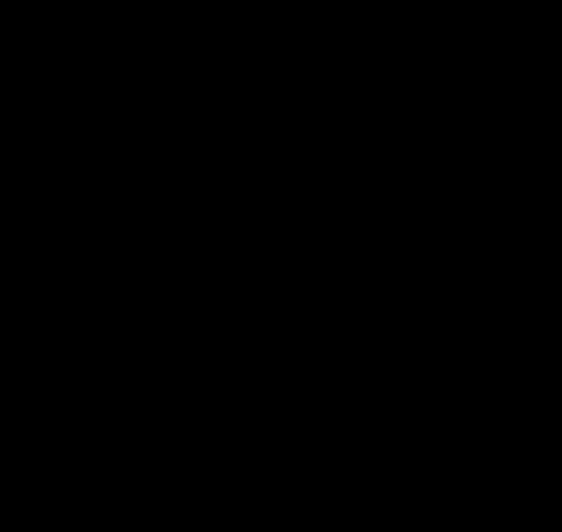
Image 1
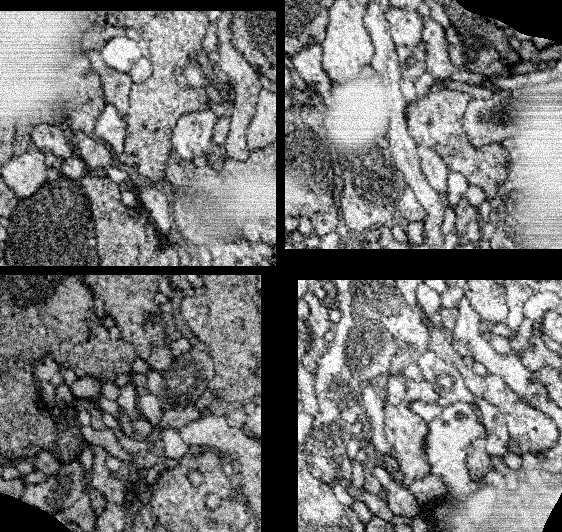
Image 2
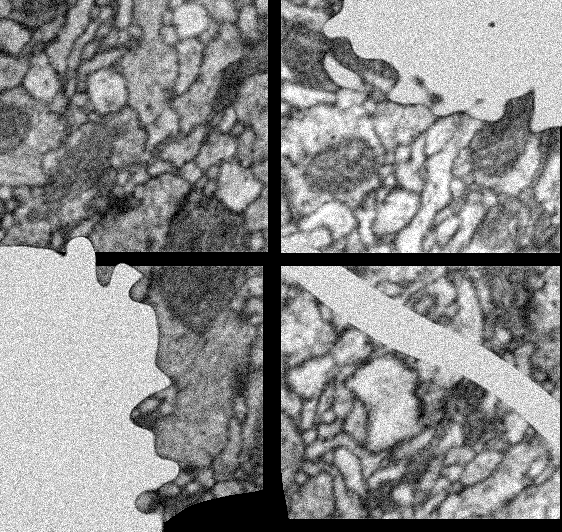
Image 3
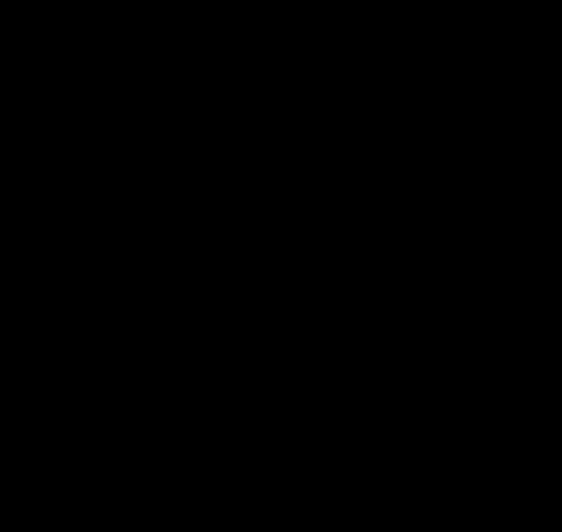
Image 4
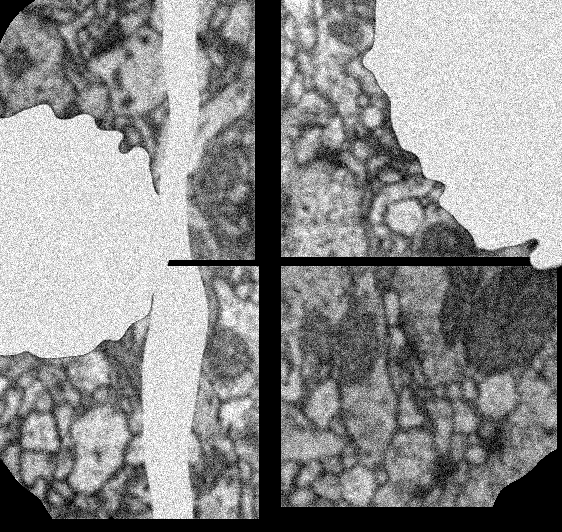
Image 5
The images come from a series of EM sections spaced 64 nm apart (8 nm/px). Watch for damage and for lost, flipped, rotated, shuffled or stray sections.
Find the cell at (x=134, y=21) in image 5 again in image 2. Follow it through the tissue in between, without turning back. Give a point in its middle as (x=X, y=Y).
(x=478, y=462)

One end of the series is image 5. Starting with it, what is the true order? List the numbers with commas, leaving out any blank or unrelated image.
5, 3, 2

